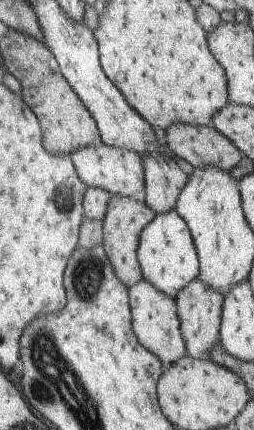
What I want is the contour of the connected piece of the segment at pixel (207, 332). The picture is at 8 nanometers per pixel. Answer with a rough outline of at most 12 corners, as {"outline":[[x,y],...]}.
{"outline":[[200,276],[177,296],[193,358],[220,342],[225,294]]}

